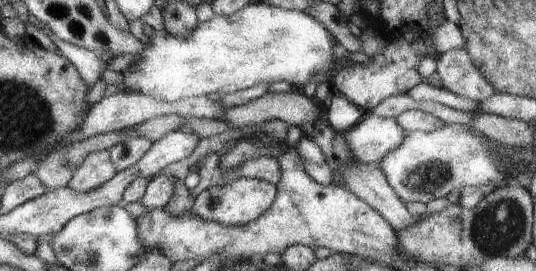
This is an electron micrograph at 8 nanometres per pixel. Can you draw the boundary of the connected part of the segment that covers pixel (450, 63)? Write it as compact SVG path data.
M456 48L439 54L436 60L442 84L453 94L482 103L500 93L485 80L465 48Z

